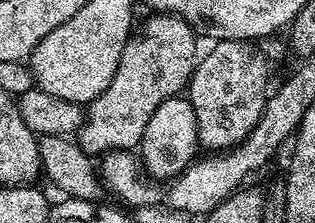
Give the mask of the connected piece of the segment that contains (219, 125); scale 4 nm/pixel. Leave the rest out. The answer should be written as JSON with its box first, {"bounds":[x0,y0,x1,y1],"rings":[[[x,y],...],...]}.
{"bounds":[187,38,271,152],"rings":[[[222,38],[212,43],[213,51],[194,65],[187,97],[197,121],[197,141],[206,151],[220,152],[237,146],[259,124],[265,100],[271,93],[269,66],[260,45]]]}

